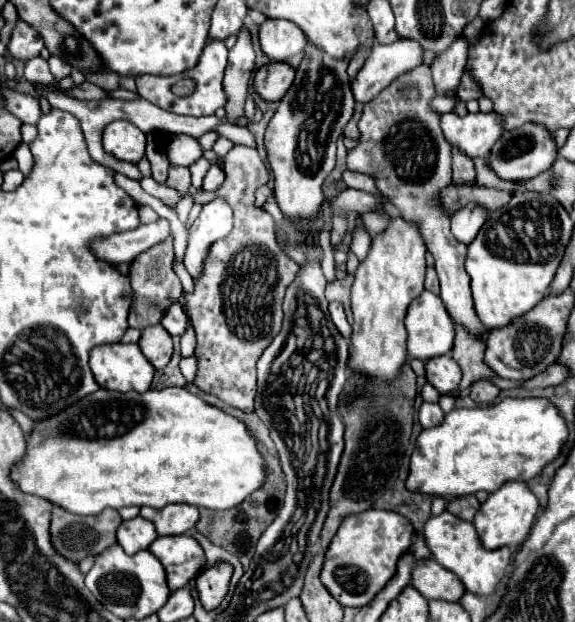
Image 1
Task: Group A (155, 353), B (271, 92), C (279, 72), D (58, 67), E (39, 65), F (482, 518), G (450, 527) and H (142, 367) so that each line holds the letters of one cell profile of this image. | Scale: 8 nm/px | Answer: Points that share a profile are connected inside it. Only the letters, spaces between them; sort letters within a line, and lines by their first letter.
A
B C
D
E
F
G
H

